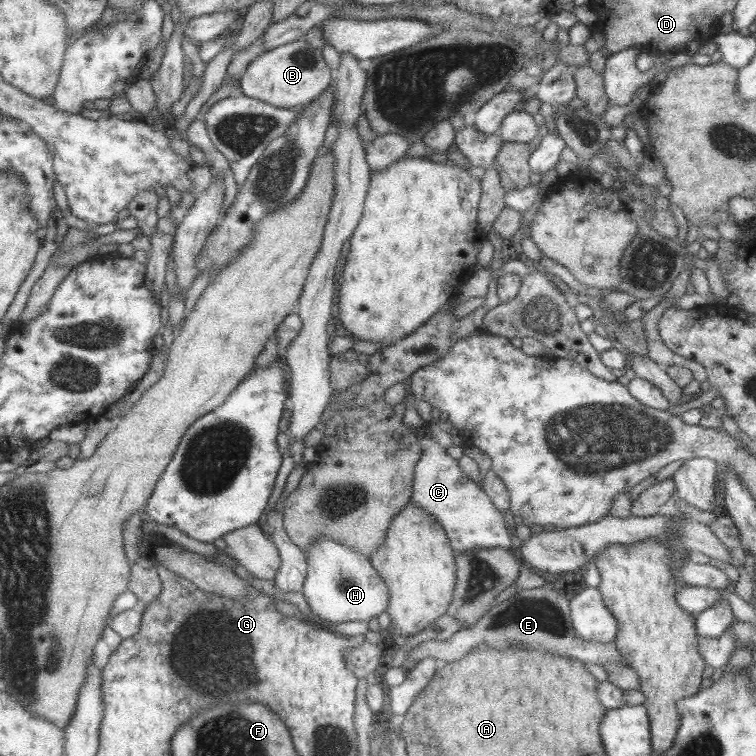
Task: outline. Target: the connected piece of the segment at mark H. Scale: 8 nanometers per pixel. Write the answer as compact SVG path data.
M328 536L318 538L310 546L308 578L303 590L312 611L321 619L335 624L377 618L389 608L392 598L389 585L381 579L380 571L373 566L368 555Z

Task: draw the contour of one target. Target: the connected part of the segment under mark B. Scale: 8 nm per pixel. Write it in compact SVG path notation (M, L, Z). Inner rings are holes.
M301 38L260 54L248 66L239 85L243 95L258 98L277 108L293 109L317 101L325 90L333 86L334 81L335 71L325 62L323 50L314 48Z

